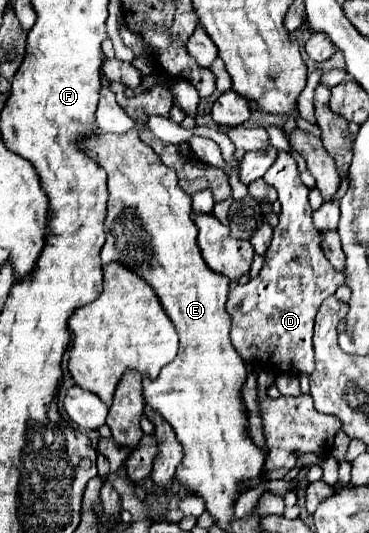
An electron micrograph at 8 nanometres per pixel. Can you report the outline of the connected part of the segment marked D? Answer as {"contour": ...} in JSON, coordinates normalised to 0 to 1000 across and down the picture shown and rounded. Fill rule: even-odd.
{"contour":[[[753,283],[753,295],[748,295],[732,325],[721,325],[721,340],[753,358],[753,377],[764,385],[759,418],[743,426],[743,445],[715,478],[715,501],[705,505],[705,512],[688,523],[678,523],[672,531],[640,535],[618,553],[612,580],[629,591],[629,625],[623,625],[629,647],[661,677],[705,681],[705,685],[786,681],[797,700],[846,704],[851,700],[846,606],[851,606],[862,572],[873,572],[873,565],[883,557],[905,553],[911,542],[938,531],[938,516],[932,516],[932,508],[905,505],[894,497],[894,490],[883,486],[883,478],[873,475],[862,430],[846,418],[846,392],[835,381],[835,351],[813,336],[797,295],[775,283]]]}

